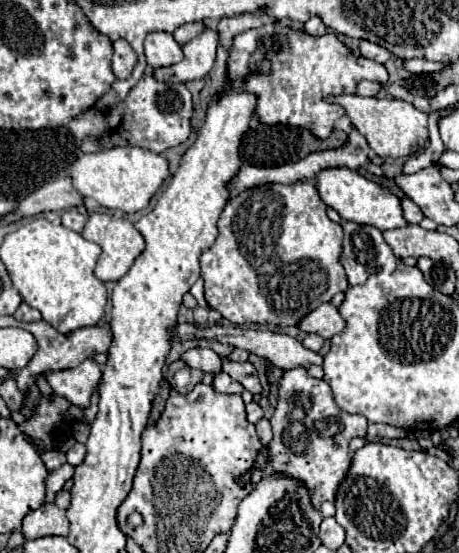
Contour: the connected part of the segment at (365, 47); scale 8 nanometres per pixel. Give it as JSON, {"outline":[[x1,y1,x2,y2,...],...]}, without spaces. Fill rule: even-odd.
{"outline":[[361,41,359,43,359,53,365,57,365,59,373,59,377,63,385,63,391,53,387,49,383,49,381,45,375,45,375,43,369,43,369,41]]}

